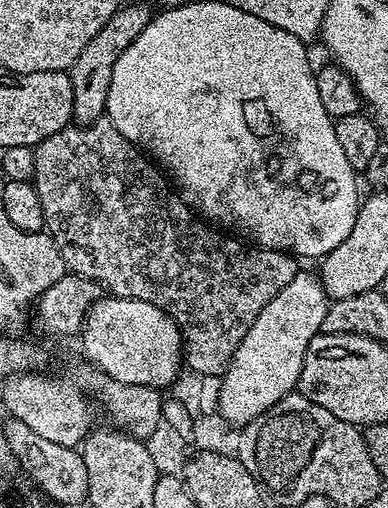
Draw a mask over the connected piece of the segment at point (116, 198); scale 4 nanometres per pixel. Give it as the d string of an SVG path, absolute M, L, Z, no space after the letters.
M102 116L97 122L80 125L69 124L65 130L59 130L54 132L54 136L46 136L42 139L34 147L32 155L34 156L34 172L31 181L38 192L38 200L42 200L44 230L54 240L65 267L71 273L81 274L84 278L94 280L113 298L146 300L146 304L154 304L158 308L162 308L162 312L170 315L180 328L180 340L184 343L183 365L187 369L189 366L196 376L223 375L224 371L228 369L234 352L238 352L238 344L242 340L242 336L246 336L246 332L250 332L250 324L254 324L254 320L258 320L258 312L262 312L262 308L266 308L266 304L270 304L270 300L274 300L274 296L278 296L278 292L282 292L282 288L286 288L286 284L290 284L290 280L294 280L294 276L298 272L297 259L291 254L284 253L283 250L265 250L252 244L245 244L236 236L223 238L220 235L223 233L219 229L213 228L204 220L200 220L197 226L192 226L192 218L194 219L192 207L187 206L179 193L173 189L169 179L158 169L157 163L139 146L126 140L126 136L122 136L122 132L118 132L118 128L114 128L114 124L107 116Z

